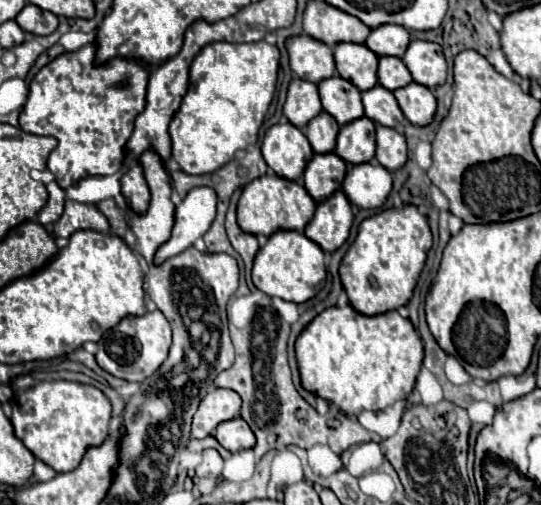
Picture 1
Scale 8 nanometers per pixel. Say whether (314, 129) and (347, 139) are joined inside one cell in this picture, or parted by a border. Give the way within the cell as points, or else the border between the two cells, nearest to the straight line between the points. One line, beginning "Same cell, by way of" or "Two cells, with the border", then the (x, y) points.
Two cells, with the border (334, 152), (336, 147), (337, 135), (340, 131), (340, 126)

